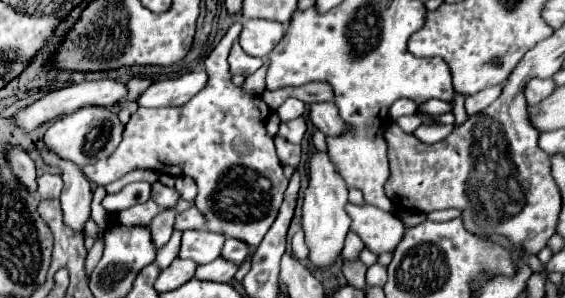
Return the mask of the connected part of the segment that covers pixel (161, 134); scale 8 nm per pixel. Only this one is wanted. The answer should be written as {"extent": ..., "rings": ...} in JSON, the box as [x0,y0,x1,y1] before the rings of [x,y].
{"extent":[83,22,287,248],"rings":[[[235,22],[221,38],[221,42],[213,48],[213,52],[205,58],[205,72],[209,80],[201,92],[197,92],[187,104],[177,108],[139,108],[125,126],[123,140],[119,148],[113,152],[113,156],[99,160],[97,164],[85,166],[83,172],[89,180],[101,186],[115,182],[137,168],[155,170],[171,176],[175,174],[191,176],[199,188],[195,206],[201,208],[201,212],[205,212],[207,228],[213,232],[221,232],[227,238],[239,238],[255,248],[263,240],[265,232],[271,228],[273,220],[277,218],[277,210],[283,202],[283,192],[287,188],[287,178],[283,176],[281,162],[275,154],[273,138],[269,138],[265,132],[265,120],[271,114],[269,106],[261,100],[261,96],[251,96],[243,92],[239,86],[231,84],[227,56],[231,44],[239,38],[241,28],[243,28],[241,22]]]}

